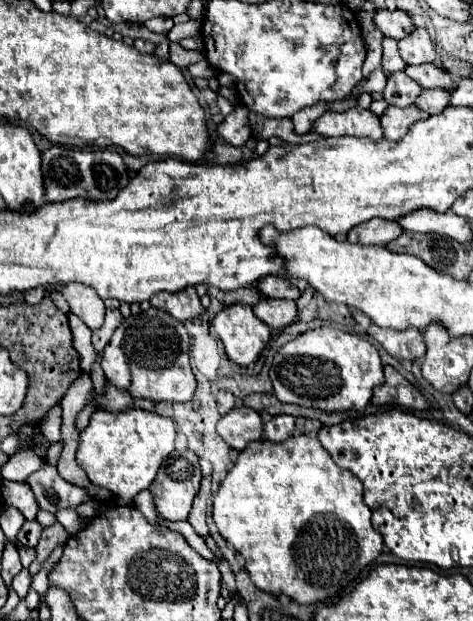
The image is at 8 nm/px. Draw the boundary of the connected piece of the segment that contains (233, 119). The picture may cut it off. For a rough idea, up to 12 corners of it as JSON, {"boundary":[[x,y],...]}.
{"boundary":[[248,109],[234,111],[218,125],[224,143],[242,147],[250,139]]}

